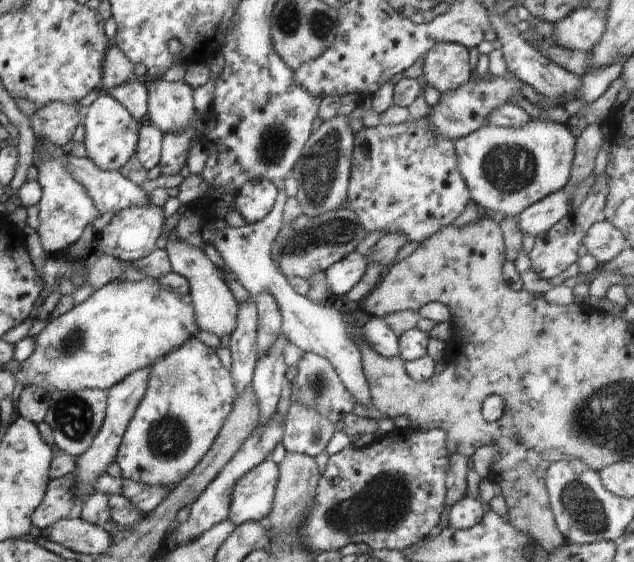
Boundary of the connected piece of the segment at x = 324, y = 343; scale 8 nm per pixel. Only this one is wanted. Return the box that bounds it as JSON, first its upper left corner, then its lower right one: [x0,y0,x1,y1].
[213,185,395,438]

